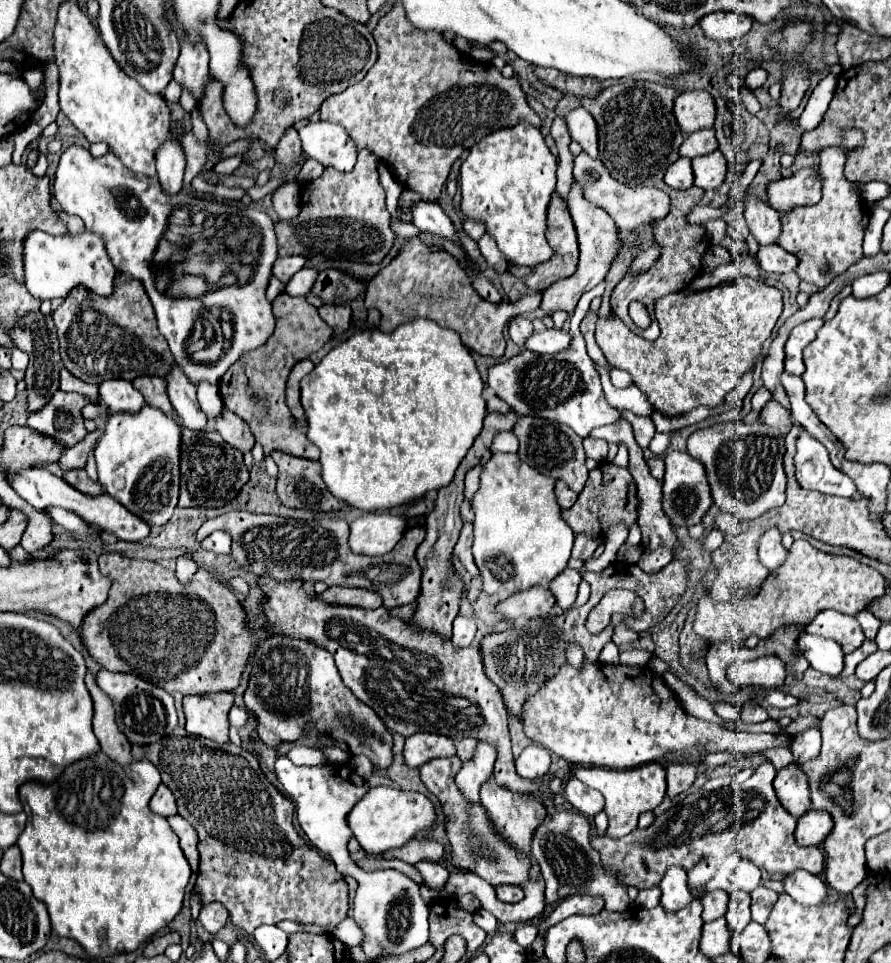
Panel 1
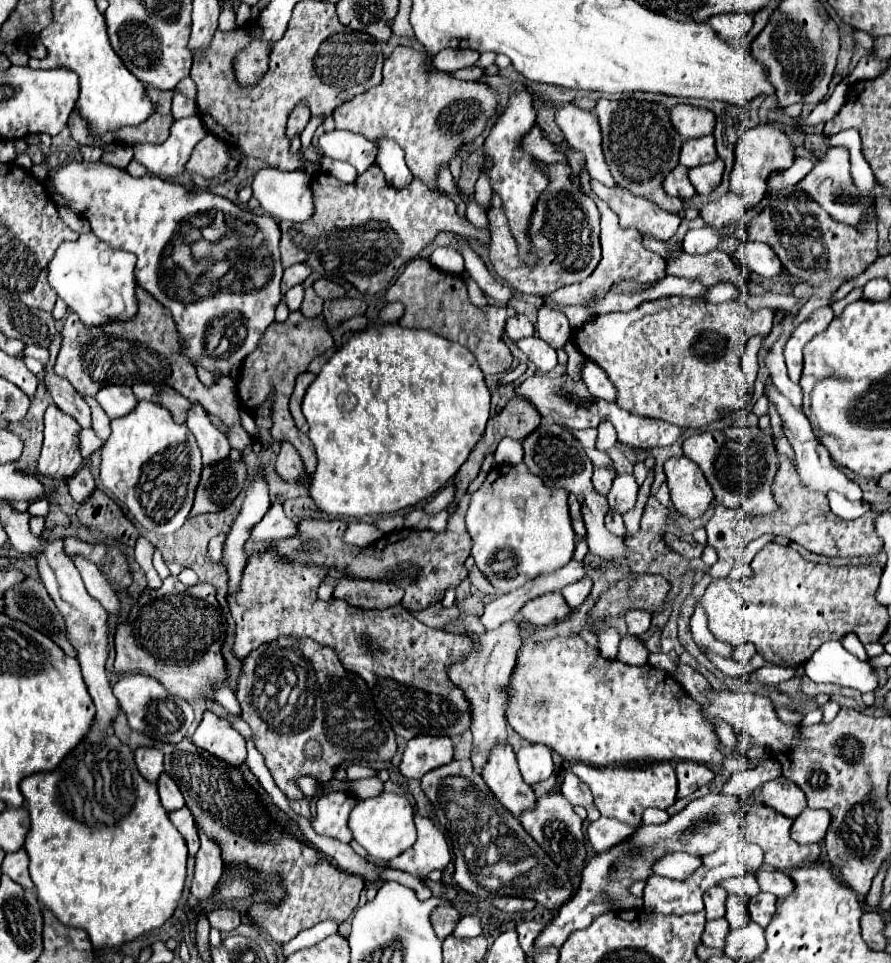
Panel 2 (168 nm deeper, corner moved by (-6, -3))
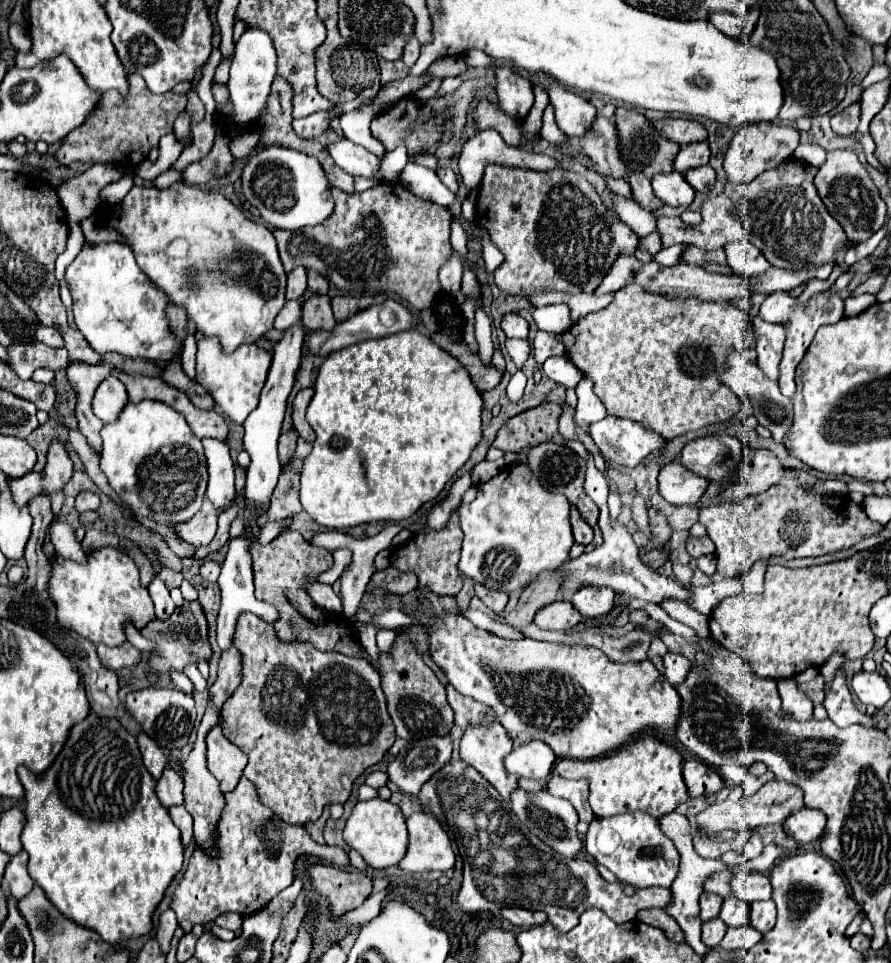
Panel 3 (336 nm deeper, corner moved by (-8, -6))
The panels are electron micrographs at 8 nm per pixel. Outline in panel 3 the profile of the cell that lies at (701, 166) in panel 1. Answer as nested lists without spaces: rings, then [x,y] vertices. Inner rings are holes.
[[[701,166],[685,172],[685,180],[695,192],[709,192],[715,182],[715,170],[711,166]]]

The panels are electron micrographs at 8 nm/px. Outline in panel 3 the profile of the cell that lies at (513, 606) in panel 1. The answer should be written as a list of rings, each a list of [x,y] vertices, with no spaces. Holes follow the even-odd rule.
[[[561,600],[539,610],[539,614],[535,616],[535,624],[543,630],[571,630],[581,622],[581,618],[583,616],[569,600]]]

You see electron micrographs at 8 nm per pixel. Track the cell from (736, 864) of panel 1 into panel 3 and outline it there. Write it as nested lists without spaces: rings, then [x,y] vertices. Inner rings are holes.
[[[751,836],[749,840],[747,840],[747,844],[745,844],[745,858],[755,858],[757,854],[761,854],[761,850],[763,850],[763,842],[761,842],[761,838],[759,836]]]

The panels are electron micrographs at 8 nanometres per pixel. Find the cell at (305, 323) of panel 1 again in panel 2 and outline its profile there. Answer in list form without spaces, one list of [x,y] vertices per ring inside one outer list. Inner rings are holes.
[[[291,311],[287,321],[279,323],[275,321],[263,335],[261,345],[257,345],[257,349],[253,353],[247,355],[247,359],[243,361],[241,367],[241,383],[239,383],[239,403],[245,411],[259,411],[261,405],[267,401],[269,395],[275,395],[275,403],[271,405],[271,437],[273,439],[281,439],[281,441],[289,441],[301,455],[307,473],[313,473],[317,467],[317,455],[315,449],[309,441],[309,437],[305,433],[301,433],[295,423],[293,417],[289,413],[289,397],[293,393],[293,385],[299,373],[307,371],[307,365],[317,357],[323,355],[325,351],[331,349],[331,335],[327,333],[327,323],[323,319],[323,315],[319,317],[305,317],[301,311]]]

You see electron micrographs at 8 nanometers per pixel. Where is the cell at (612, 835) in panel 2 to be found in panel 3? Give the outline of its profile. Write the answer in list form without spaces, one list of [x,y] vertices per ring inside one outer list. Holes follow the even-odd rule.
[[[625,812],[611,818],[595,818],[587,832],[587,852],[607,866],[621,884],[633,888],[663,886],[669,888],[679,870],[679,852],[673,842],[661,832],[659,820],[647,812]]]

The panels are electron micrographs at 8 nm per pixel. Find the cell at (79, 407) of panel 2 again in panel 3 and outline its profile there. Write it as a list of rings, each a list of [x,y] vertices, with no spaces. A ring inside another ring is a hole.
[[[27,344],[27,346],[9,346],[7,348],[11,354],[11,368],[23,380],[31,378],[32,373],[41,366],[49,366],[51,370],[59,370],[69,354],[65,348],[47,348],[45,344]]]

